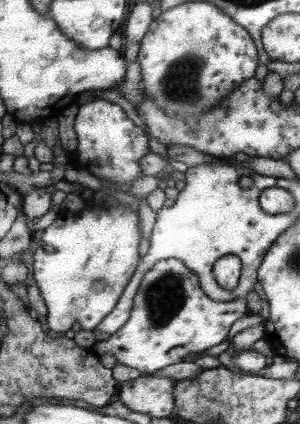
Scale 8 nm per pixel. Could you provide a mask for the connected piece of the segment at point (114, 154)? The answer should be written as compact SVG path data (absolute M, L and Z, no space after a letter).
M105 101L80 108L74 118L74 132L77 140L74 163L93 175L98 182L105 179L112 184L122 185L142 176L137 162L149 152L148 137L113 102Z

